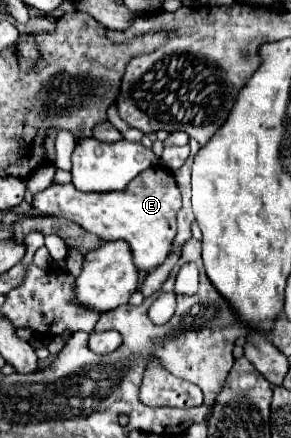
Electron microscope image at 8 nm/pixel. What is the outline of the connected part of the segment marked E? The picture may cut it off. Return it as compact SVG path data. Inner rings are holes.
M152 167L150 171L138 175L138 179L134 179L126 191L80 193L72 183L68 183L50 185L46 191L34 195L34 209L46 215L70 219L102 241L126 241L132 251L136 269L146 273L160 267L172 251L172 241L176 237L176 213L180 205L182 201L178 185L172 173L162 167Z

